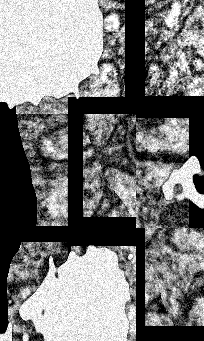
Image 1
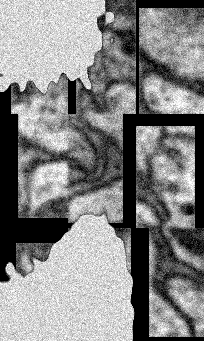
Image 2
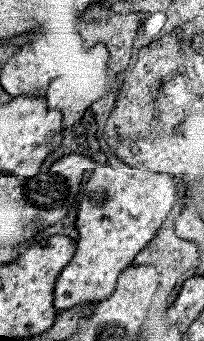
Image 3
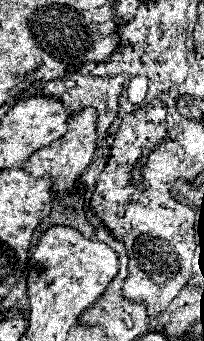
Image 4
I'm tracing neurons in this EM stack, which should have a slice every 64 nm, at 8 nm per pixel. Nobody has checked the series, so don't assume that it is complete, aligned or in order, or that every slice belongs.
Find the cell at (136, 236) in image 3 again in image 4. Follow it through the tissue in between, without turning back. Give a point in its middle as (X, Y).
(65, 272)

